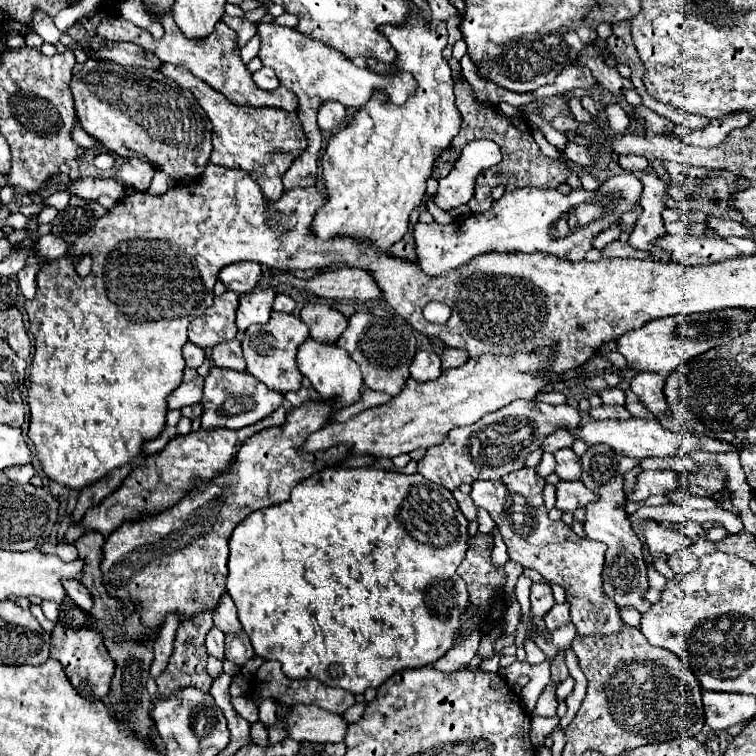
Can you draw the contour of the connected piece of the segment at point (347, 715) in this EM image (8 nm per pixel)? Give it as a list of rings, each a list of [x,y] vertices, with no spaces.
[[[356,702],[352,708],[348,708],[344,714],[342,714],[342,718],[344,718],[344,722],[348,722],[348,724],[352,724],[352,722],[356,722],[356,720],[360,720],[360,716],[362,716],[362,712],[364,712],[365,703]]]

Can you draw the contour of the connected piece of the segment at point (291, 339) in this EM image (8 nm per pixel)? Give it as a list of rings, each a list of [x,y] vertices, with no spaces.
[[[272,312],[266,324],[256,324],[242,334],[246,370],[252,376],[256,376],[260,382],[264,382],[270,390],[276,390],[276,392],[286,394],[286,392],[300,388],[300,382],[304,376],[296,366],[296,352],[298,352],[298,346],[308,336],[310,336],[308,326],[298,316],[284,314],[284,312]]]

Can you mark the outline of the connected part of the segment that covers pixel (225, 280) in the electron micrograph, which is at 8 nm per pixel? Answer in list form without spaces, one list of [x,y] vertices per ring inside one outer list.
[[[230,264],[226,268],[220,270],[220,282],[228,288],[234,290],[238,294],[244,292],[252,292],[262,276],[262,268],[260,264]]]

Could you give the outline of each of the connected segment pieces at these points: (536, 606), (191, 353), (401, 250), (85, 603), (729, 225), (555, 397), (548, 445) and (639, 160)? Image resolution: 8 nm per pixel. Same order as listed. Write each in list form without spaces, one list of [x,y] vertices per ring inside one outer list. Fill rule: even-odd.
[[[548,580],[534,582],[530,588],[530,602],[532,602],[532,614],[536,618],[542,618],[556,604],[552,596],[552,584]]]
[[[190,340],[184,344],[182,352],[184,352],[186,366],[190,366],[190,368],[198,368],[198,366],[204,362],[204,348],[198,348],[198,346],[192,344]]]
[[[400,240],[398,244],[394,244],[388,254],[394,254],[394,256],[400,256],[400,258],[408,258],[408,260],[418,260],[416,252],[414,252],[414,246],[406,240]]]
[[[62,580],[62,586],[66,590],[66,594],[86,612],[92,608],[92,596],[88,594],[88,590],[78,582],[78,580]]]
[[[710,218],[708,226],[714,228],[718,232],[718,236],[722,238],[730,238],[730,236],[740,236],[740,238],[752,238],[752,230],[746,228],[740,222],[734,220],[726,220],[726,218]]]
[[[540,392],[536,400],[544,400],[544,403],[548,404],[564,404],[568,398],[562,392]]]
[[[556,430],[556,432],[552,432],[552,434],[544,440],[542,450],[554,454],[556,450],[560,450],[560,448],[564,448],[564,446],[572,446],[572,444],[574,444],[574,436],[572,436],[568,430]]]
[[[620,156],[618,162],[626,172],[638,172],[648,168],[648,160],[644,156]]]

